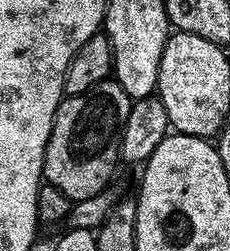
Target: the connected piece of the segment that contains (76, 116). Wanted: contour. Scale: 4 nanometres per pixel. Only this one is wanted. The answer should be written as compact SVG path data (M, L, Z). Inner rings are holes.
M113 79L91 87L91 91L87 91L83 95L66 96L57 109L56 117L53 118L53 130L45 148L44 180L56 187L73 203L91 199L95 195L106 192L108 185L105 184L112 179L113 168L119 165L121 132L125 129L127 115L132 106L131 98L125 94L123 87Z

